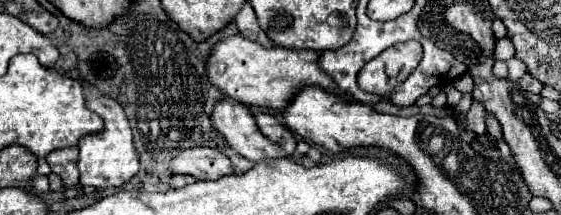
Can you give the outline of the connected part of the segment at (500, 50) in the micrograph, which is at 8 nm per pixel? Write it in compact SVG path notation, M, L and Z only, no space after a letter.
M503 37L503 39L497 39L497 45L495 45L495 59L499 61L507 61L515 55L515 47L511 43L509 37Z

